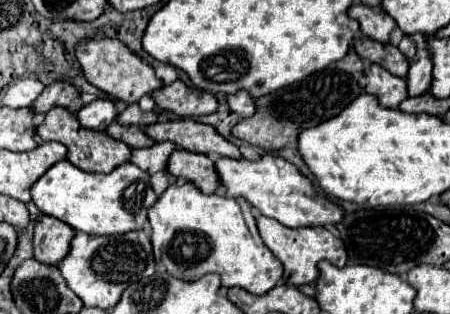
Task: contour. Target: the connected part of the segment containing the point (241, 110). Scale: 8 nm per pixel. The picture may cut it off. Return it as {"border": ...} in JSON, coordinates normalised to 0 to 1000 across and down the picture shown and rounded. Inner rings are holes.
{"border":[[[544,287],[504,306],[504,325],[509,325],[509,344],[518,357],[527,357],[531,369],[540,369],[540,376],[553,376],[553,369],[562,369],[562,357],[571,357],[567,312],[553,293],[544,293]]]}

